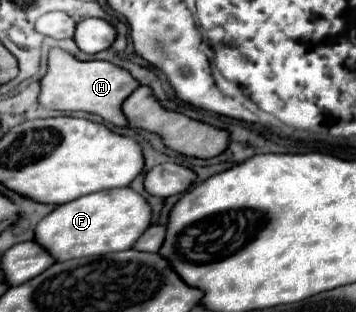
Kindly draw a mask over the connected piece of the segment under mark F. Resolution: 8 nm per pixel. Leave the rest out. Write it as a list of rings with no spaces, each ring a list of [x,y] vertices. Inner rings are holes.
[[[129,187],[107,189],[55,207],[37,223],[33,241],[37,241],[37,245],[41,245],[57,263],[61,263],[79,257],[131,249],[131,245],[137,241],[137,235],[141,235],[149,223],[151,207],[139,193]]]

